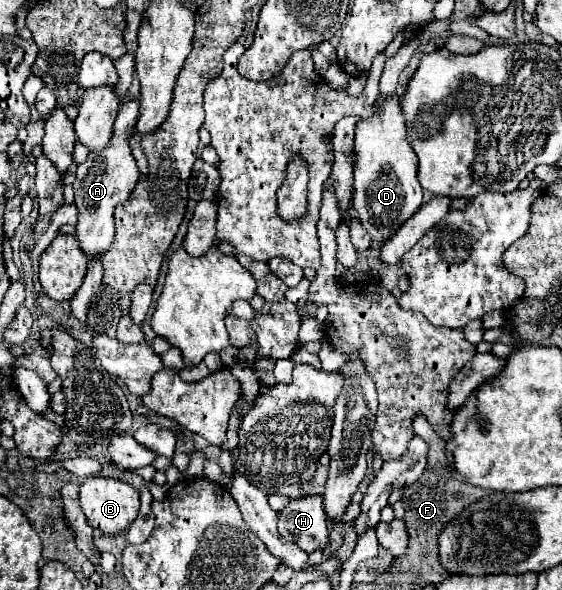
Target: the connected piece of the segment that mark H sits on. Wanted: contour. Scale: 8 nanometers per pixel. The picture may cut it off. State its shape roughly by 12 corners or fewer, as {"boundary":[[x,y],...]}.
{"boundary":[[322,495],[292,499],[278,531],[306,553],[328,545]]}

